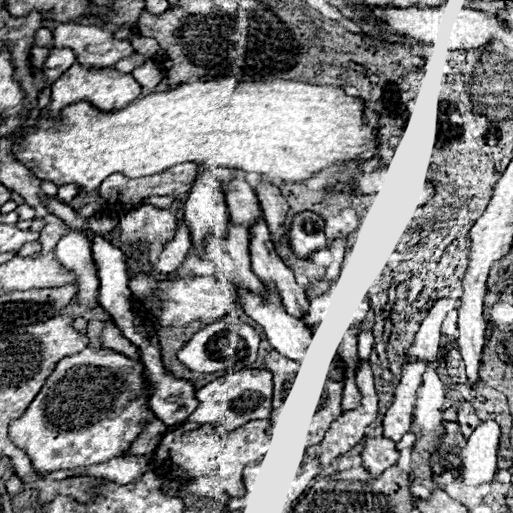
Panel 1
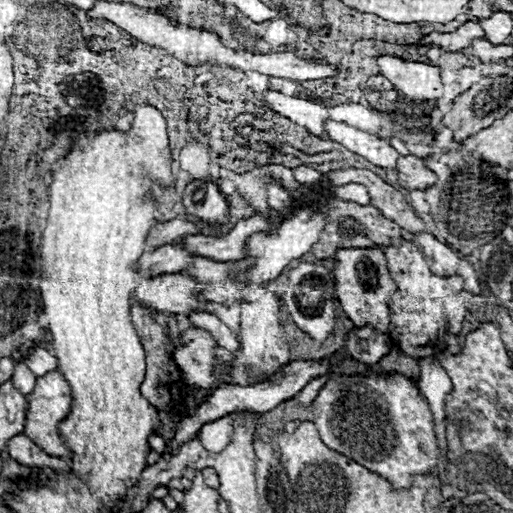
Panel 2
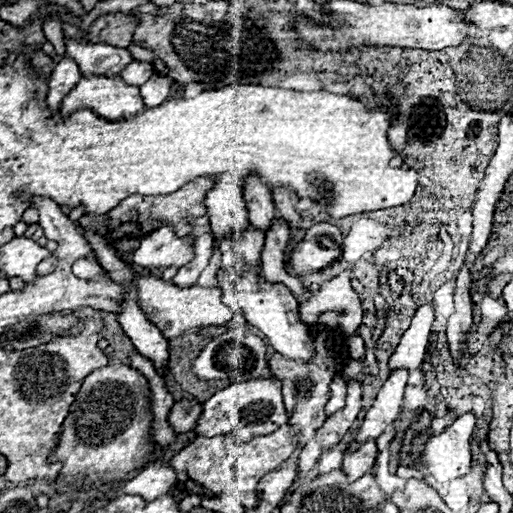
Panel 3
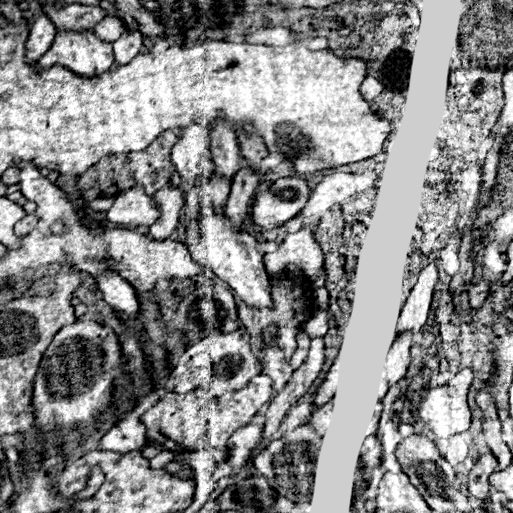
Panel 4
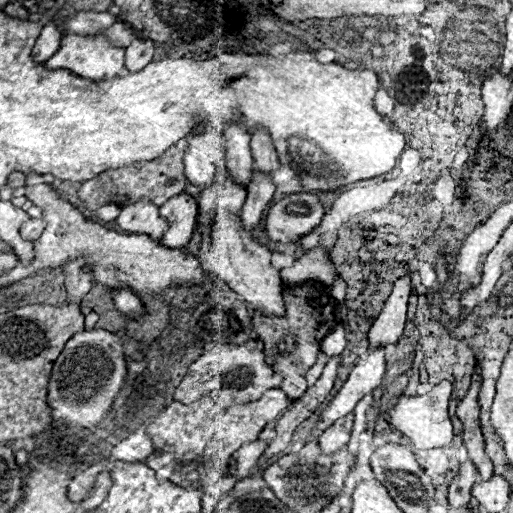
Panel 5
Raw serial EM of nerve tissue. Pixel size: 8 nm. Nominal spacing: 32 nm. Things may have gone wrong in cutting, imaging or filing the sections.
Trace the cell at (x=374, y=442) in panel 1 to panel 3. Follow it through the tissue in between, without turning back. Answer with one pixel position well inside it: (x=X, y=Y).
(x=357, y=463)

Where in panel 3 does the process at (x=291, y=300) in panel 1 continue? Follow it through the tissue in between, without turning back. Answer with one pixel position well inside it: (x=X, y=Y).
(x=273, y=260)

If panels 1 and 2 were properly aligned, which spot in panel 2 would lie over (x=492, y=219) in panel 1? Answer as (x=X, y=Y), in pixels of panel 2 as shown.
(x=179, y=48)

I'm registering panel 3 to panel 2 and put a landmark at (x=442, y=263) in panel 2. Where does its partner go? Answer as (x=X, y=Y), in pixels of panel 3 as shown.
(x=271, y=487)

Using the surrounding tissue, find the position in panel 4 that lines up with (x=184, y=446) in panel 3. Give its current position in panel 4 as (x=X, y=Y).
(x=157, y=401)

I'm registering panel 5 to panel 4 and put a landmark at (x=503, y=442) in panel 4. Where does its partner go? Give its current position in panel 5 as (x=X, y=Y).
(x=485, y=455)

